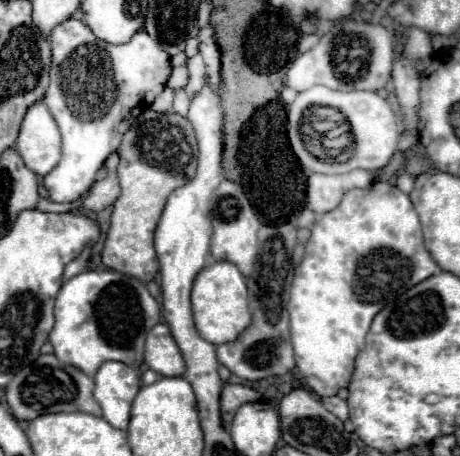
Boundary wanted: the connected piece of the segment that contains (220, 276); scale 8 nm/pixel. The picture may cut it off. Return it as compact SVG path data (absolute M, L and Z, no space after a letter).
M214 262L212 266L206 266L194 280L192 312L198 334L210 344L226 344L238 338L238 334L250 324L248 290L240 270L230 262Z

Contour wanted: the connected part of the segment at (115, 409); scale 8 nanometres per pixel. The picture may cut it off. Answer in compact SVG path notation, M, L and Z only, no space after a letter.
M104 362L94 380L94 398L102 408L102 416L114 428L126 430L132 400L142 386L140 372L132 366L126 366L124 362Z

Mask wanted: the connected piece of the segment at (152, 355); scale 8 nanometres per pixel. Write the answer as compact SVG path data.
M156 324L146 338L144 360L148 368L162 376L182 376L186 370L184 358L178 344L174 342L170 328L166 324Z

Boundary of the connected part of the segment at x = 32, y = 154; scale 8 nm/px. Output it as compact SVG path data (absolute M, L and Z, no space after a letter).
M42 102L28 108L20 126L16 150L38 176L46 176L60 162L60 132Z

